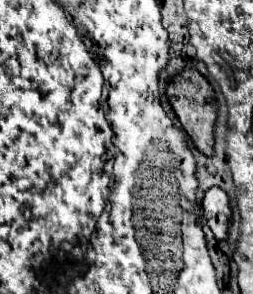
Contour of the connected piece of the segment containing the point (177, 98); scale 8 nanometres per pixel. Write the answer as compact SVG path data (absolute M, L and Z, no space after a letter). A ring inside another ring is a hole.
M185 69L181 75L177 75L169 83L167 93L169 93L169 103L173 105L183 129L187 131L187 135L193 141L193 145L201 153L211 157L213 155L213 145L215 145L213 129L215 129L215 123L217 123L217 101L215 101L215 93L213 93L213 87L209 85L209 81L199 71Z

